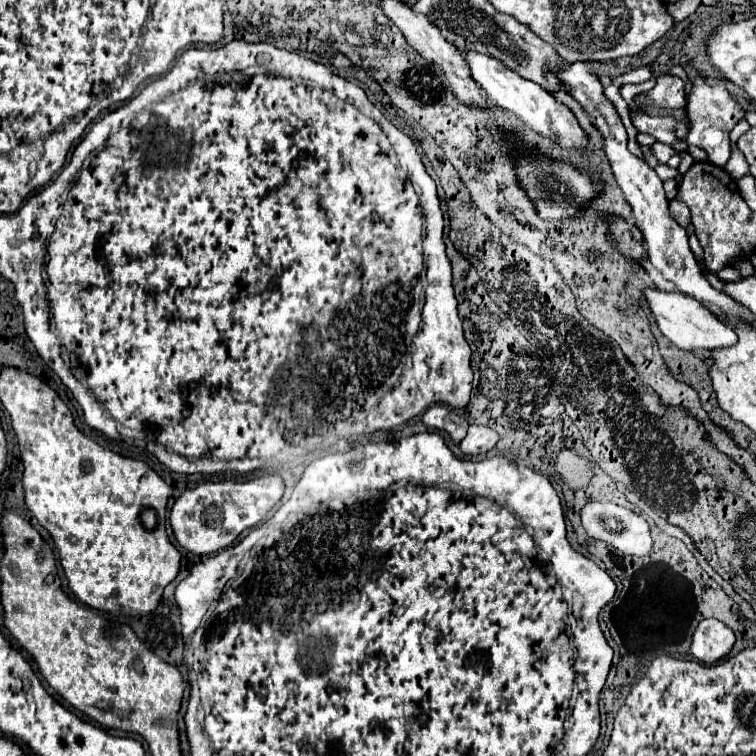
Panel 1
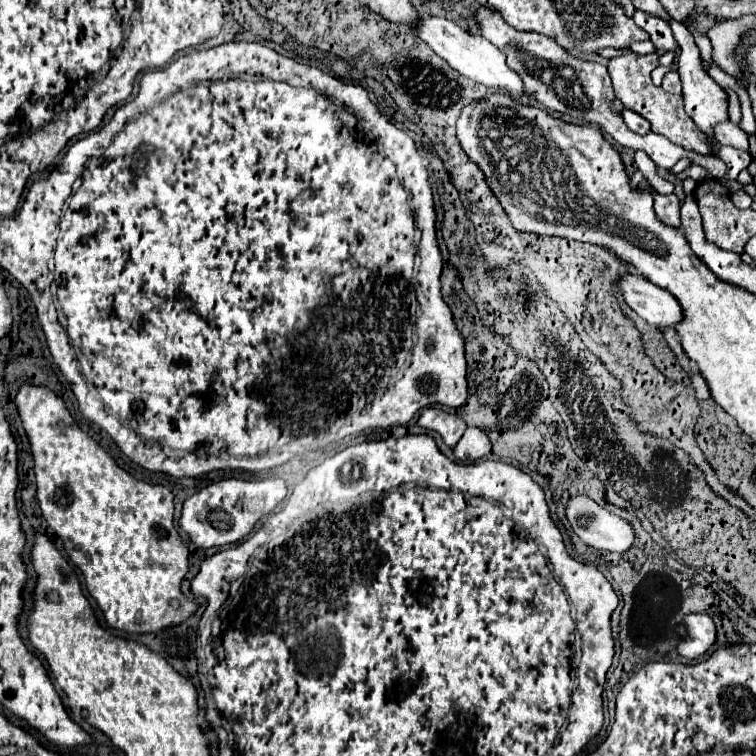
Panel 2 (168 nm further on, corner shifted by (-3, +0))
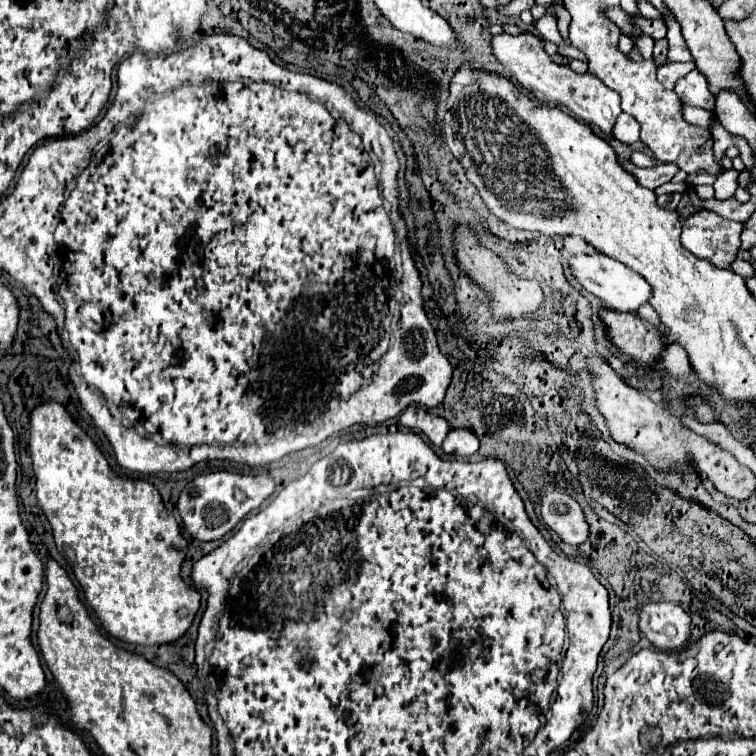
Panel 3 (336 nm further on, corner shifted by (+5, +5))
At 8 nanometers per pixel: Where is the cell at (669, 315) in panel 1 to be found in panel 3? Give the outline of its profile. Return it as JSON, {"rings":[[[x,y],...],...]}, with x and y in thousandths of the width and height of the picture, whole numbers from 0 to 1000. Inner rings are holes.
{"rings":[[[759,337],[751,343],[757,364],[765,369],[765,374],[788,390],[804,409],[812,411],[841,411],[849,401],[857,398],[860,393],[860,377],[852,372],[849,364],[836,358],[833,353],[823,351],[820,345],[804,340],[804,337]]]}

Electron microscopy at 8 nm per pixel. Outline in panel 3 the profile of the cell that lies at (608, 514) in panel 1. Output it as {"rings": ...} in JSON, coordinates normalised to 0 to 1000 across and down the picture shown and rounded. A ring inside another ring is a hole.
{"rings":[[[725,649],[714,660],[717,689],[728,697],[746,718],[767,721],[778,713],[778,692],[767,668],[749,652]]]}

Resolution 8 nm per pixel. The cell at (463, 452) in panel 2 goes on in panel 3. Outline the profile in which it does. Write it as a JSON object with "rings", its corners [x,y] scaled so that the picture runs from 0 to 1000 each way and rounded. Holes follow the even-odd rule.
{"rings":[[[598,567],[585,586],[587,599],[603,604],[622,604],[632,597],[632,591],[632,578],[622,567]]]}

